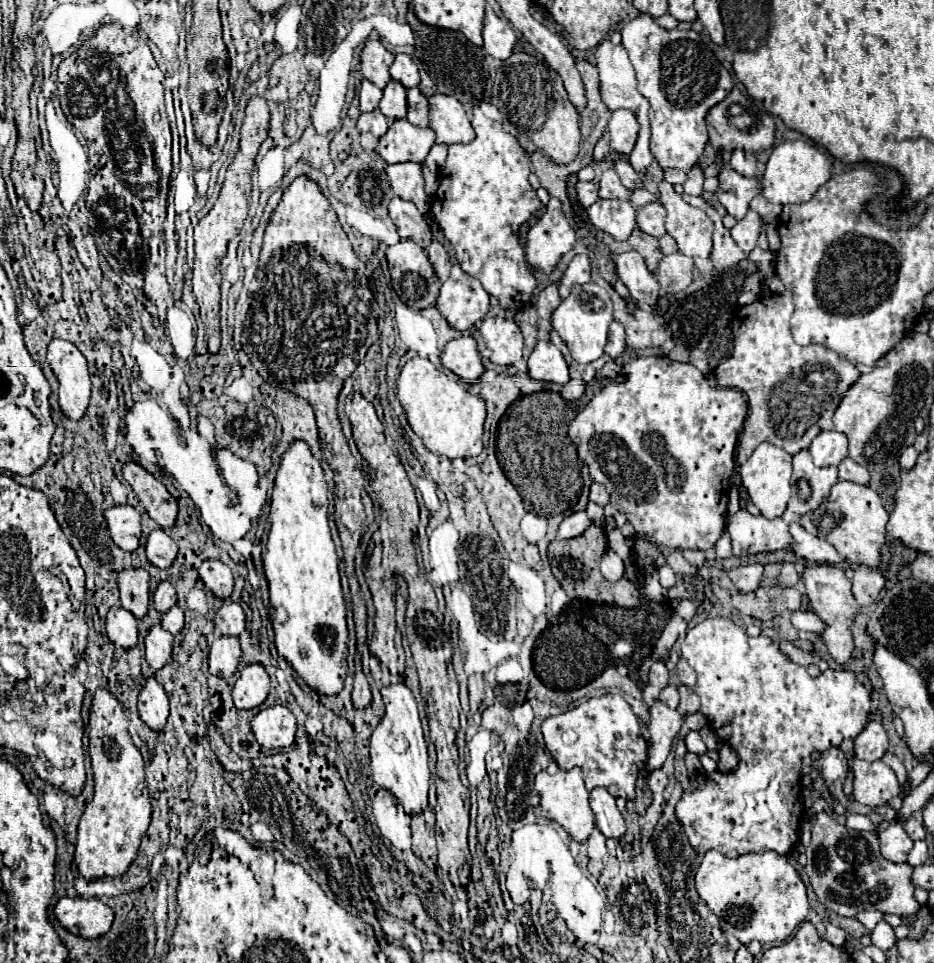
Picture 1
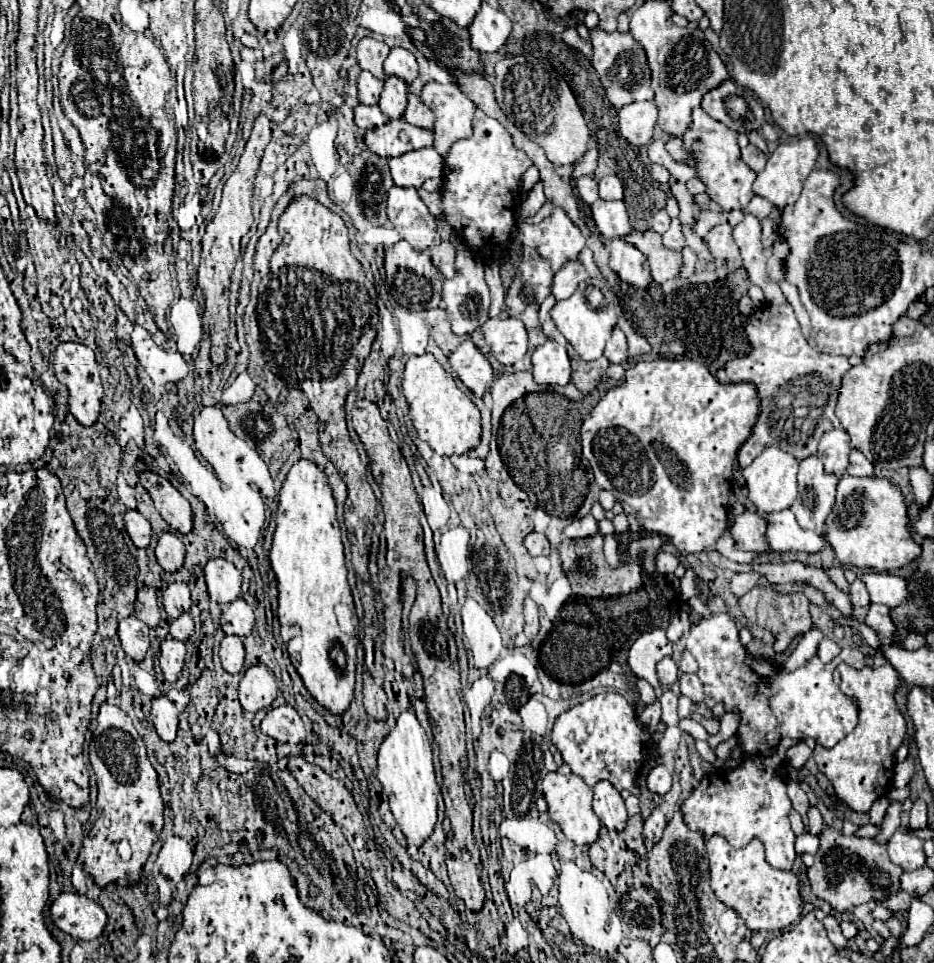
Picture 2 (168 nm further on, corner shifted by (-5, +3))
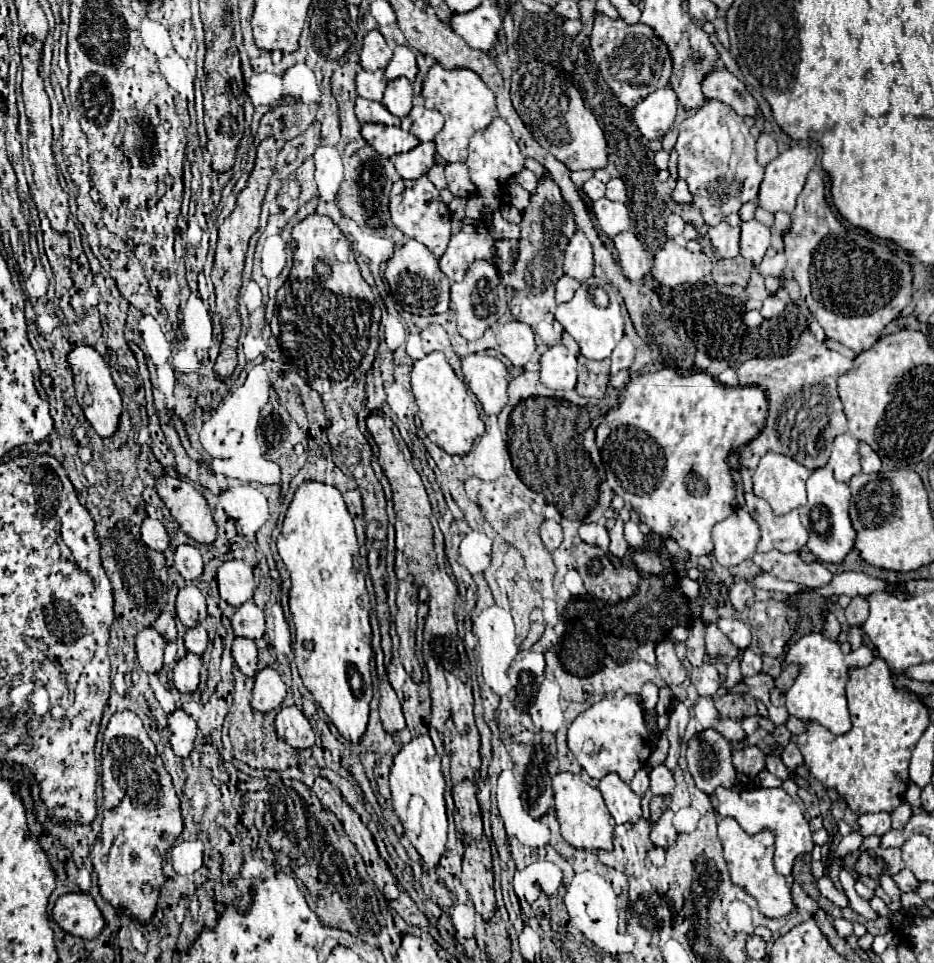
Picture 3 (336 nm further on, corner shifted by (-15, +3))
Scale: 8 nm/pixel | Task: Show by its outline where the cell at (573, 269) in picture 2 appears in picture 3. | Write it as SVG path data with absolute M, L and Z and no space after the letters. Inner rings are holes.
M561 276L559 282L557 282L557 304L571 300L573 294L575 294L575 290L577 290L579 286L581 286L579 280L575 280L575 278L571 278L571 276Z

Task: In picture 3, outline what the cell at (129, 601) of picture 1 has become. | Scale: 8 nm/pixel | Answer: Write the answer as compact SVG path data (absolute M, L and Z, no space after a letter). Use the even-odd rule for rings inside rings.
M163 610L163 612L157 616L153 628L155 628L165 640L175 640L175 636L177 636L177 630L175 630L175 618L173 618L173 614L167 612L167 610Z

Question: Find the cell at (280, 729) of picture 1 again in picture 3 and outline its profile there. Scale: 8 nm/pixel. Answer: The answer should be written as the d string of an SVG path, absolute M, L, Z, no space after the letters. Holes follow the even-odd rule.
M287 706L277 712L275 730L277 736L283 738L293 748L301 750L301 748L311 748L315 744L315 732L297 706Z

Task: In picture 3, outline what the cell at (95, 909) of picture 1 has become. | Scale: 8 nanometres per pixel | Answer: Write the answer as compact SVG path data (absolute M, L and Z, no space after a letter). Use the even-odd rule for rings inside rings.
M63 894L53 908L53 920L69 934L79 936L83 940L97 938L105 928L105 920L95 900L85 894Z

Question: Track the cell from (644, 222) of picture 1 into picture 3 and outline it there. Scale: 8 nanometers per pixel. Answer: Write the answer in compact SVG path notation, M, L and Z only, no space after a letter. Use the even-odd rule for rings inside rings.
M671 214L671 216L667 218L665 232L667 232L667 236L669 236L669 238L673 238L673 236L677 236L677 234L681 234L681 232L683 232L683 226L685 226L683 218L681 218L679 214Z

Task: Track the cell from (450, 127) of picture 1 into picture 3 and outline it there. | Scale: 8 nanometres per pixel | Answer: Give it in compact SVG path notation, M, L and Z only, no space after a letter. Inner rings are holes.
M435 64L427 72L427 78L423 82L423 96L425 96L425 106L439 110L445 118L445 126L435 138L437 152L447 162L465 162L469 138L479 128L485 128L493 120L493 116L497 114L493 92L471 70L445 70L439 64Z

